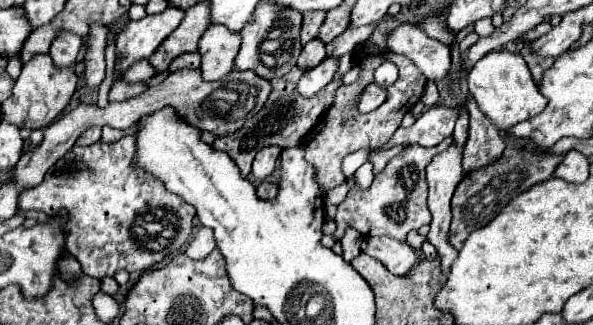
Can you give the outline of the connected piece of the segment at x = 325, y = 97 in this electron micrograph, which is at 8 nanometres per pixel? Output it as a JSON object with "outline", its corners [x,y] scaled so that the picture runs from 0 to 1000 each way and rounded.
{"outline":[[[580,166],[570,178],[570,209],[567,228],[560,240],[560,252],[536,289],[530,289],[526,302],[513,302],[509,289],[499,283],[499,258],[506,246],[506,209],[496,203],[482,234],[476,240],[462,240],[459,246],[459,283],[449,308],[449,320],[442,326],[442,338],[435,351],[428,351],[425,363],[418,363],[411,375],[411,388],[401,406],[388,406],[388,412],[374,412],[371,425],[361,431],[361,455],[368,462],[381,462],[401,505],[408,542],[418,542],[425,523],[425,492],[432,480],[432,468],[445,449],[472,449],[472,455],[489,455],[509,437],[513,418],[523,412],[523,400],[530,400],[530,388],[536,382],[536,369],[550,351],[550,338],[563,320],[563,289],[567,277],[577,265],[577,234],[600,203],[600,166]]]}

